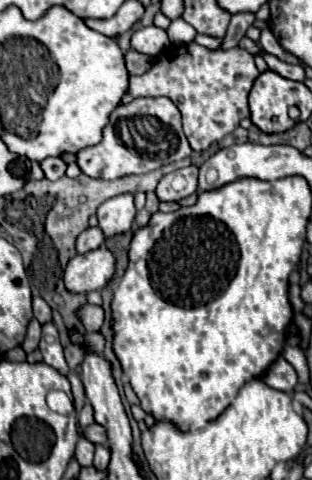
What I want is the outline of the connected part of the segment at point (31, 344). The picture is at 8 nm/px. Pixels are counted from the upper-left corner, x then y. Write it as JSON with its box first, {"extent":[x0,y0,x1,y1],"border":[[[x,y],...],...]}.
{"extent":[22,318,40,352],"border":[[[32,318],[30,324],[28,324],[26,340],[22,342],[24,352],[32,352],[32,350],[36,350],[36,348],[38,348],[38,342],[40,342],[40,324],[38,324],[38,320]]]}

